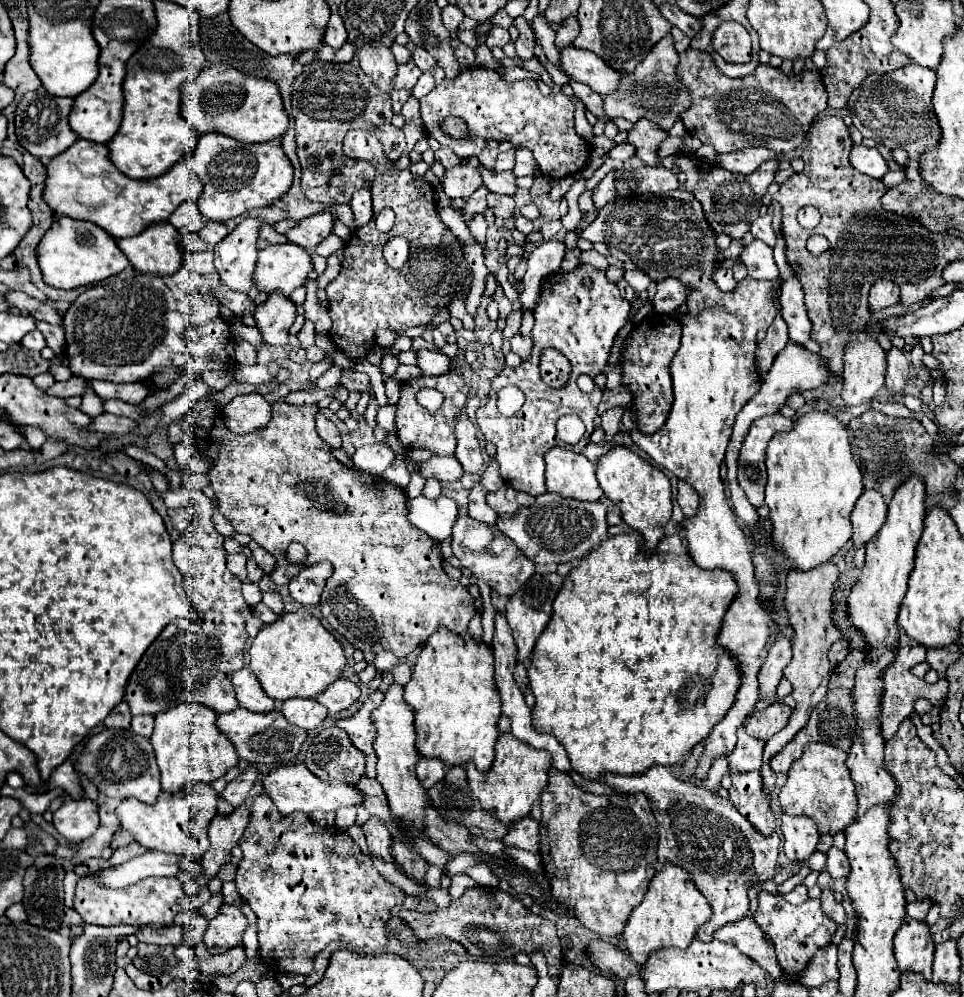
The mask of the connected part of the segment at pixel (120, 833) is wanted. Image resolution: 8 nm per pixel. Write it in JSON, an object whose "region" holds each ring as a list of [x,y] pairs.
{"region":[[[118,826],[116,832],[112,834],[110,848],[112,848],[112,850],[118,850],[118,848],[124,848],[124,846],[128,846],[128,844],[132,844],[132,842],[134,842],[134,838],[130,836],[130,832],[126,832],[122,826]]]}

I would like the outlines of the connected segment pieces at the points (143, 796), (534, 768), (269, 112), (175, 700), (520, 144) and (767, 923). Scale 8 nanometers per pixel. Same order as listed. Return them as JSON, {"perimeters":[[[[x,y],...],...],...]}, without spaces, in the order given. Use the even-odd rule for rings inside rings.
{"perimeters":[[[[106,728],[104,732],[90,736],[82,752],[76,754],[74,770],[86,776],[98,788],[98,792],[110,798],[138,798],[146,804],[154,804],[160,794],[160,772],[154,748],[148,738],[138,736],[132,730]]],[[[506,732],[496,742],[496,758],[488,772],[478,772],[474,764],[464,764],[468,774],[468,786],[472,788],[474,796],[480,800],[482,808],[494,810],[502,822],[514,822],[524,818],[532,804],[540,798],[542,788],[548,782],[548,768],[550,768],[550,752],[530,748],[526,742]]],[[[208,66],[182,88],[182,114],[198,134],[218,132],[240,142],[270,142],[282,138],[288,114],[274,82],[252,78],[230,66]]],[[[212,512],[204,514],[192,518],[182,538],[174,544],[174,564],[184,576],[188,594],[194,594],[198,620],[170,622],[144,652],[124,690],[124,700],[134,716],[156,716],[182,702],[204,704],[216,714],[230,712],[238,706],[230,676],[244,668],[244,644],[248,638],[246,618],[252,616],[252,612],[240,592],[242,582],[226,568],[224,538],[212,524]]],[[[472,66],[462,70],[454,80],[436,84],[434,90],[420,100],[420,110],[428,136],[434,136],[442,146],[452,148],[462,160],[478,156],[484,148],[484,138],[508,140],[514,148],[528,148],[534,154],[540,172],[552,180],[578,174],[590,158],[590,144],[574,130],[574,100],[562,92],[542,96],[532,78],[508,82],[496,70]],[[450,116],[458,116],[466,122],[466,138],[454,140],[442,130],[442,120]]],[[[758,892],[758,910],[754,912],[754,920],[772,938],[776,946],[778,964],[784,976],[790,980],[798,980],[802,976],[802,972],[808,968],[810,958],[816,954],[818,948],[824,948],[830,944],[838,928],[838,924],[822,912],[820,900],[808,898],[804,904],[794,906],[768,892]]]]}

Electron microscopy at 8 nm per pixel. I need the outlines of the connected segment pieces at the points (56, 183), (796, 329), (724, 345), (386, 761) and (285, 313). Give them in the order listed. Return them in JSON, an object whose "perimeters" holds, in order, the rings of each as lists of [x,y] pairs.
{"perimeters":[[[[78,138],[70,150],[52,158],[46,164],[46,172],[44,198],[56,214],[94,222],[114,238],[136,236],[150,224],[166,222],[182,202],[198,200],[202,194],[202,182],[192,172],[188,160],[180,160],[162,176],[134,180],[110,162],[108,148],[104,144],[94,144],[92,140],[82,138]]],[[[792,276],[780,286],[782,318],[788,324],[788,336],[792,342],[804,344],[810,340],[810,318],[806,316],[806,304],[802,300],[802,284]]],[[[684,188],[672,190],[668,194],[662,196],[632,196],[630,200],[612,200],[608,202],[604,208],[598,210],[598,216],[594,222],[590,222],[586,226],[584,232],[580,232],[580,236],[584,236],[586,240],[594,242],[604,242],[610,250],[610,254],[622,262],[630,260],[640,268],[654,268],[654,270],[662,270],[672,278],[678,278],[686,288],[688,288],[688,312],[682,316],[682,342],[680,342],[680,350],[676,352],[672,364],[670,364],[670,374],[672,374],[672,384],[674,384],[674,404],[670,410],[670,416],[666,420],[666,424],[656,432],[656,434],[640,434],[638,428],[632,434],[632,440],[658,464],[662,464],[664,468],[668,468],[672,474],[676,474],[678,480],[684,480],[686,484],[690,484],[698,494],[700,494],[700,508],[698,514],[694,518],[686,518],[684,520],[684,528],[686,528],[686,540],[688,540],[688,552],[694,558],[694,562],[700,568],[724,568],[728,572],[734,574],[740,592],[734,598],[734,602],[728,608],[728,618],[724,618],[722,624],[722,632],[718,636],[718,642],[728,648],[732,652],[732,656],[738,660],[740,670],[742,670],[742,686],[736,694],[736,702],[734,706],[728,710],[728,714],[724,716],[722,722],[718,722],[712,732],[706,738],[706,746],[704,746],[704,754],[698,762],[696,768],[696,776],[698,778],[706,778],[706,772],[712,764],[712,760],[720,754],[728,754],[734,744],[736,744],[736,728],[744,722],[746,716],[750,716],[754,704],[758,702],[758,682],[756,682],[756,674],[768,654],[768,650],[772,648],[774,640],[778,636],[772,636],[770,632],[770,624],[774,622],[768,612],[762,610],[762,606],[758,604],[758,586],[756,586],[756,578],[754,578],[754,564],[750,560],[748,554],[748,546],[746,546],[746,532],[742,530],[742,526],[738,526],[736,516],[732,514],[730,506],[726,504],[726,496],[724,496],[724,486],[720,480],[720,462],[724,460],[728,442],[730,442],[730,434],[732,434],[732,424],[736,414],[742,410],[742,406],[758,392],[760,388],[760,376],[754,364],[754,350],[756,350],[756,334],[762,328],[768,328],[776,316],[776,308],[774,306],[766,306],[766,304],[774,304],[770,300],[770,292],[776,286],[774,282],[766,282],[766,280],[754,280],[754,278],[746,278],[738,284],[738,288],[734,292],[722,292],[716,282],[712,280],[714,270],[718,268],[718,256],[720,256],[720,248],[716,246],[716,232],[710,230],[710,224],[706,224],[706,216],[702,212],[702,204],[696,200],[696,196],[692,192],[686,192]]],[[[392,682],[382,704],[374,710],[374,726],[376,726],[376,740],[374,740],[374,750],[378,756],[378,764],[376,764],[376,780],[382,784],[386,796],[388,796],[388,804],[392,808],[392,814],[396,818],[402,818],[406,824],[404,828],[410,830],[410,826],[416,826],[416,830],[424,828],[424,806],[426,806],[426,790],[422,788],[422,784],[418,782],[416,774],[414,774],[414,766],[420,760],[418,750],[414,748],[414,708],[410,708],[404,702],[402,696],[402,686]]],[[[272,292],[266,302],[256,306],[254,318],[266,344],[284,346],[288,342],[288,328],[296,318],[296,304],[282,296],[282,292]]]]}

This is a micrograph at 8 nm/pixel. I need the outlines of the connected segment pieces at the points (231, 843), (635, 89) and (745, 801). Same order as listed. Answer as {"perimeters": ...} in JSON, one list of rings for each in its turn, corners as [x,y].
{"perimeters":[[[[236,808],[228,816],[222,814],[214,816],[214,820],[208,826],[210,848],[206,850],[200,862],[204,868],[204,874],[198,878],[200,886],[204,886],[210,878],[214,878],[222,864],[230,862],[230,850],[238,844],[248,822],[250,822],[250,808]]],[[[664,36],[658,44],[654,44],[654,48],[648,52],[648,56],[638,64],[634,74],[626,76],[614,94],[604,96],[606,118],[612,120],[612,118],[622,116],[630,122],[636,122],[640,118],[648,118],[650,122],[658,124],[660,128],[670,130],[674,120],[678,120],[680,114],[690,106],[688,92],[678,82],[676,64],[678,64],[678,52],[674,50],[672,36]]],[[[732,772],[732,788],[730,802],[734,808],[748,818],[756,830],[760,830],[764,836],[774,832],[774,814],[770,810],[768,798],[762,790],[762,778],[760,772]]]]}

